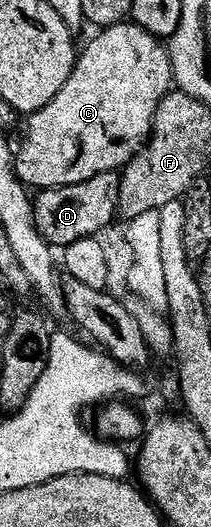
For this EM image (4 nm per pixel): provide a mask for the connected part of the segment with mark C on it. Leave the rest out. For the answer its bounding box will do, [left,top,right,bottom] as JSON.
[16,23,174,191]

